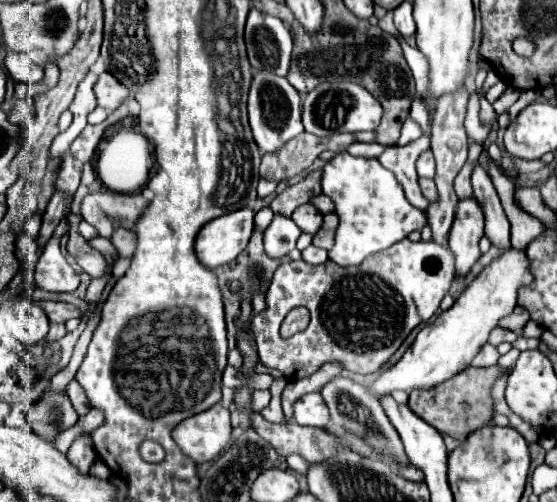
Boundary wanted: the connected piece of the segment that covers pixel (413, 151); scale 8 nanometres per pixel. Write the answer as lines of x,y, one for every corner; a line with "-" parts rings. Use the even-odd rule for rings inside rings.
422,136
406,146
398,146
398,148
388,148
386,152
382,152
378,156
380,164
384,168
388,168
390,172
396,174
396,180
400,182
408,202
416,208
426,210
430,206
430,202
422,196
420,186
418,186
418,174
416,174
416,160
418,156
430,148
430,140
428,136

